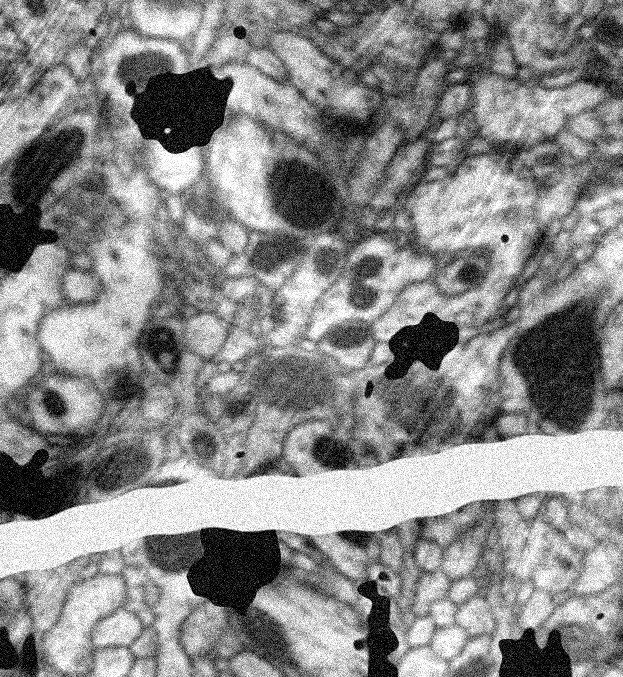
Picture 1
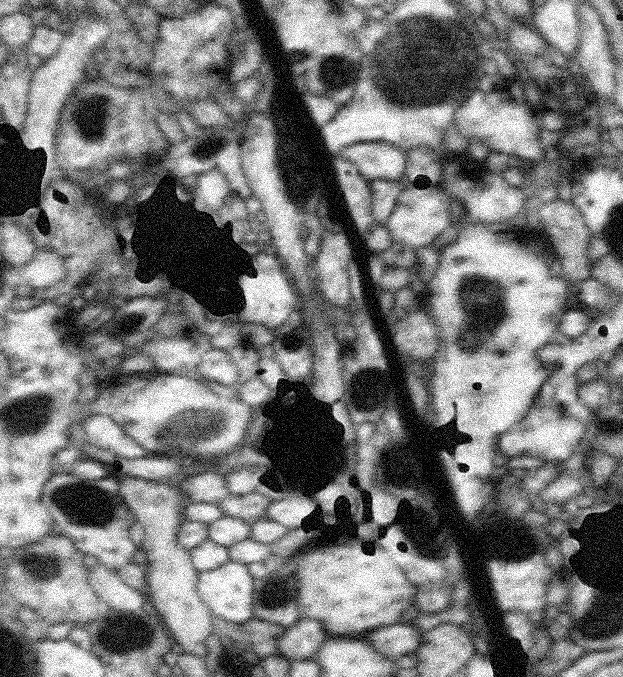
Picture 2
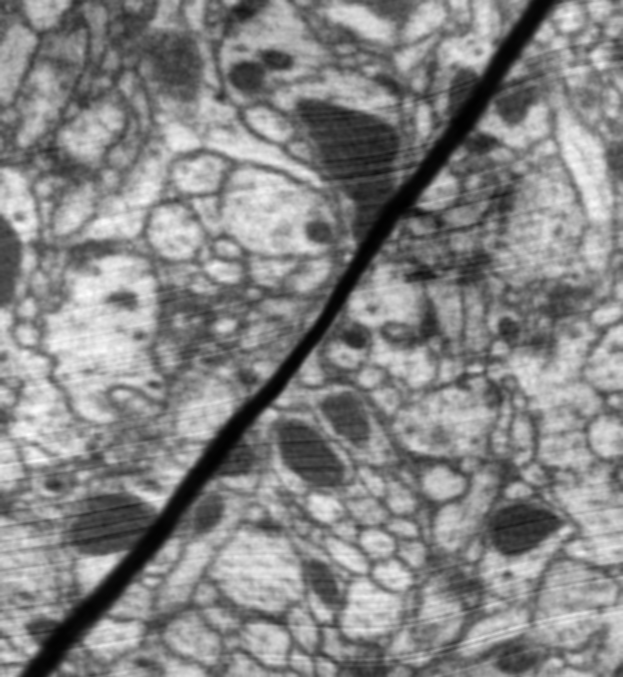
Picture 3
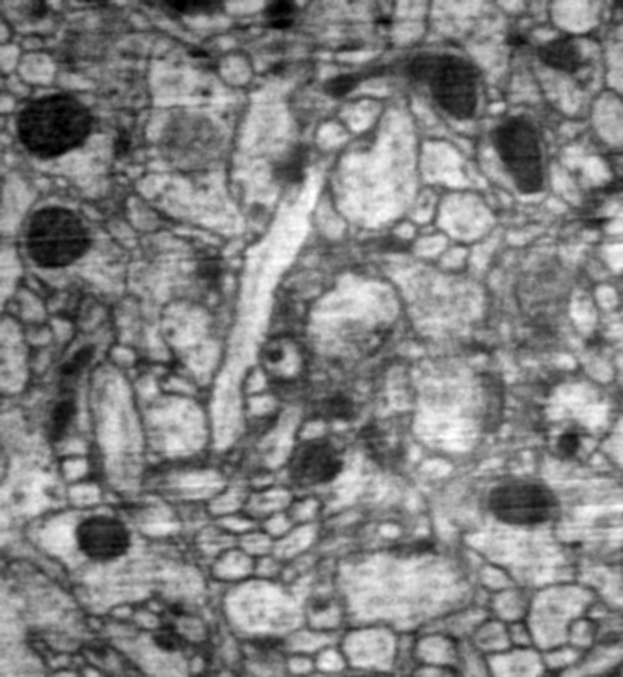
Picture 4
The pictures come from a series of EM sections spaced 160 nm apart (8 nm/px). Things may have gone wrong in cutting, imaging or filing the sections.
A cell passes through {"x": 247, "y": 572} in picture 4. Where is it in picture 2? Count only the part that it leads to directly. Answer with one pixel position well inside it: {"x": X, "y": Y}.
{"x": 207, "y": 556}

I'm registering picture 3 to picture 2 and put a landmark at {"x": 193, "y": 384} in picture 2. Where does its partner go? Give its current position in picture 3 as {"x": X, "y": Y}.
{"x": 444, "y": 390}

